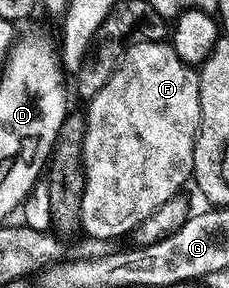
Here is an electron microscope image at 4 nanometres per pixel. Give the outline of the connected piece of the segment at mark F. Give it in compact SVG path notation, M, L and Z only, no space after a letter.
M135 41L126 49L122 62L100 93L84 107L84 169L86 184L80 205L81 230L94 239L118 239L137 232L138 227L173 195L179 194L194 174L194 142L200 129L200 85L197 70L180 61L169 42Z

